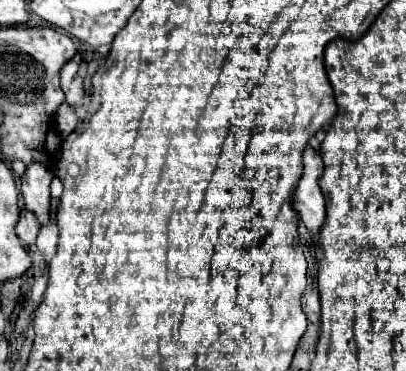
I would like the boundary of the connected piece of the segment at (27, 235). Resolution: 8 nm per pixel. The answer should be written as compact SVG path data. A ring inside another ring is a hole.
M22 208L20 220L18 220L18 226L16 226L16 234L18 234L18 238L22 240L24 246L30 246L32 242L36 242L38 228L40 228L38 220L26 208Z

